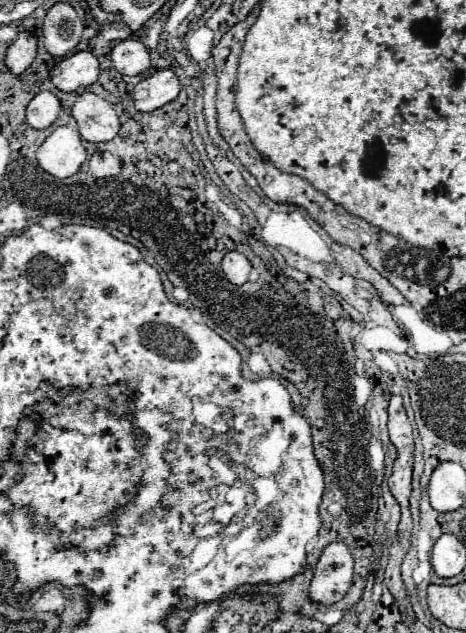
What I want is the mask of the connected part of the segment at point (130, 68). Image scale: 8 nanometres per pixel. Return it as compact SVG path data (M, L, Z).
M135 39L121 41L111 51L111 61L113 61L113 67L121 75L139 75L139 73L143 73L145 69L151 67L147 47L141 41L135 41Z

